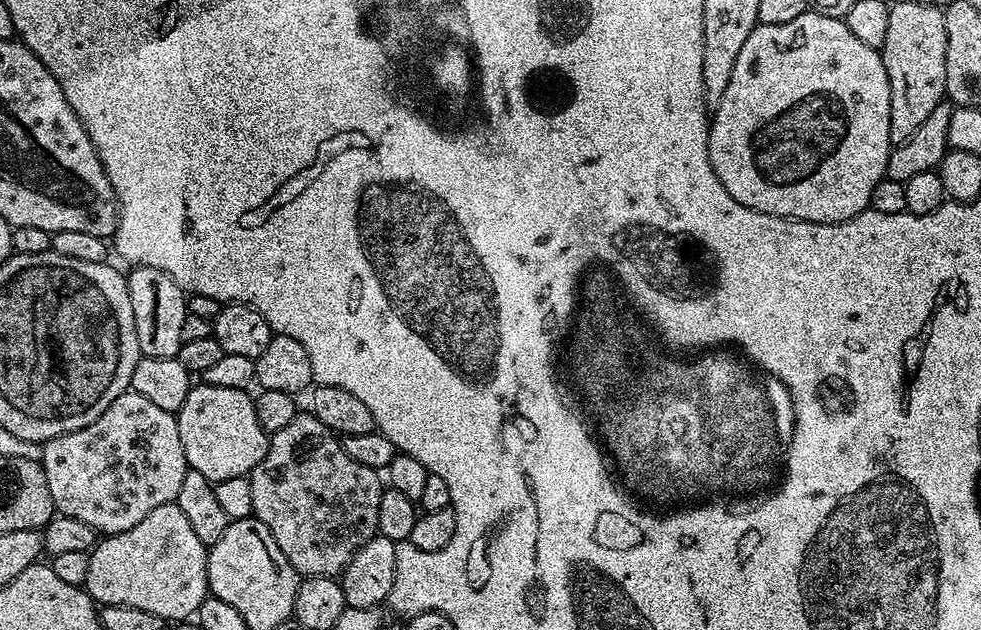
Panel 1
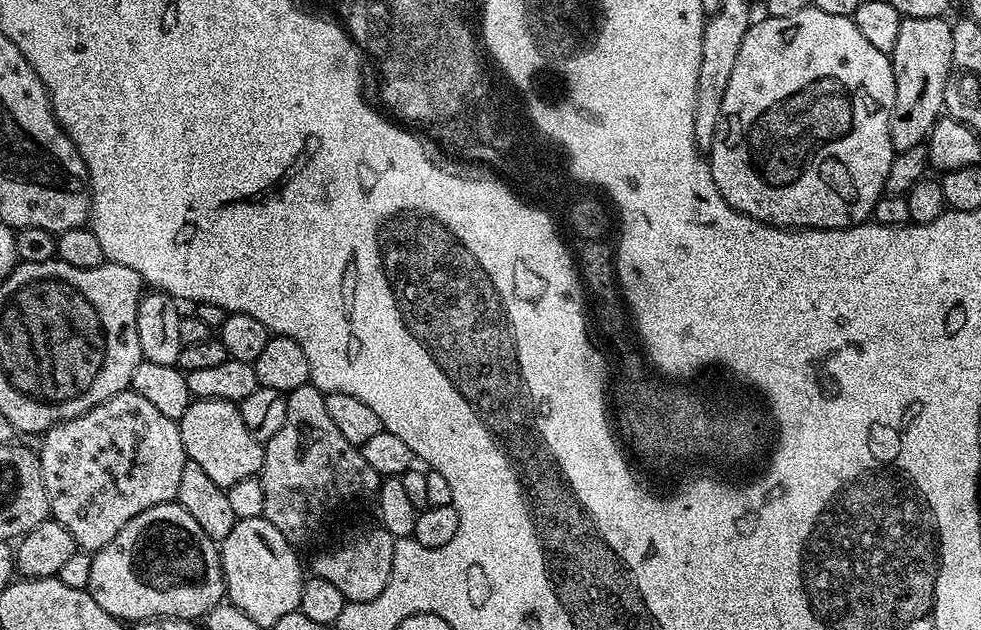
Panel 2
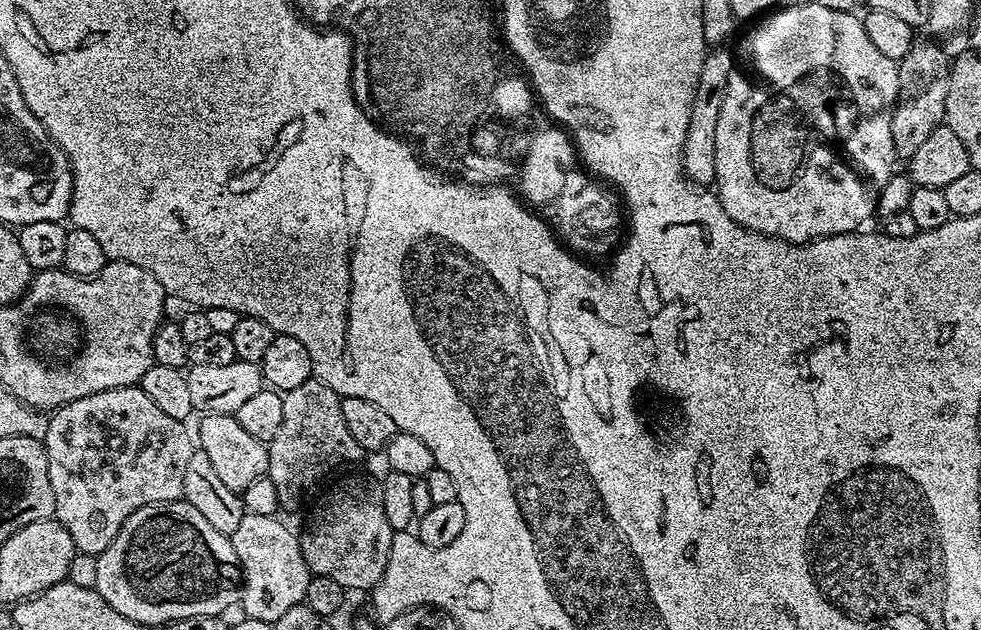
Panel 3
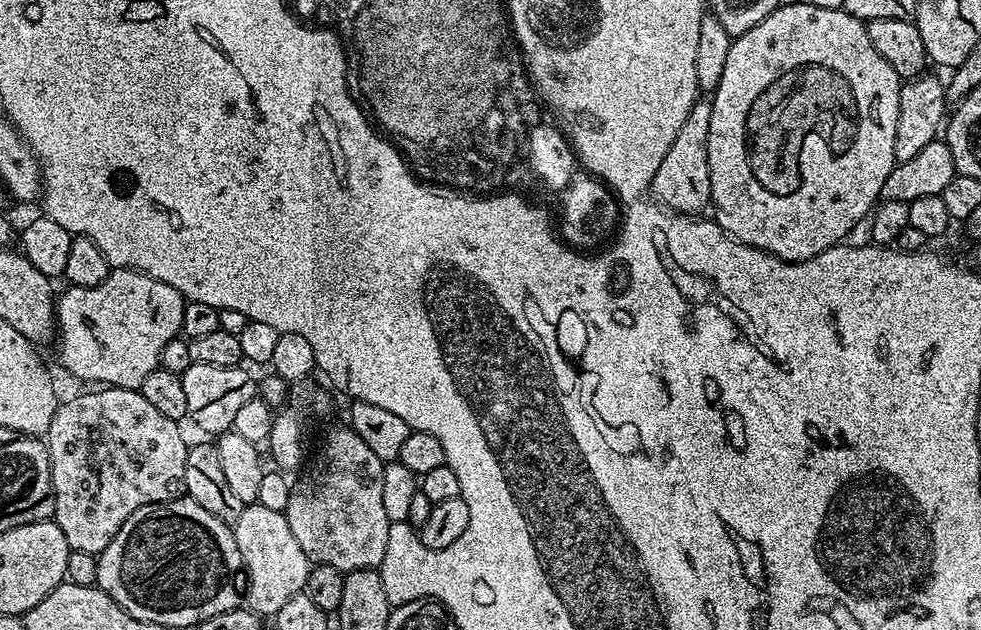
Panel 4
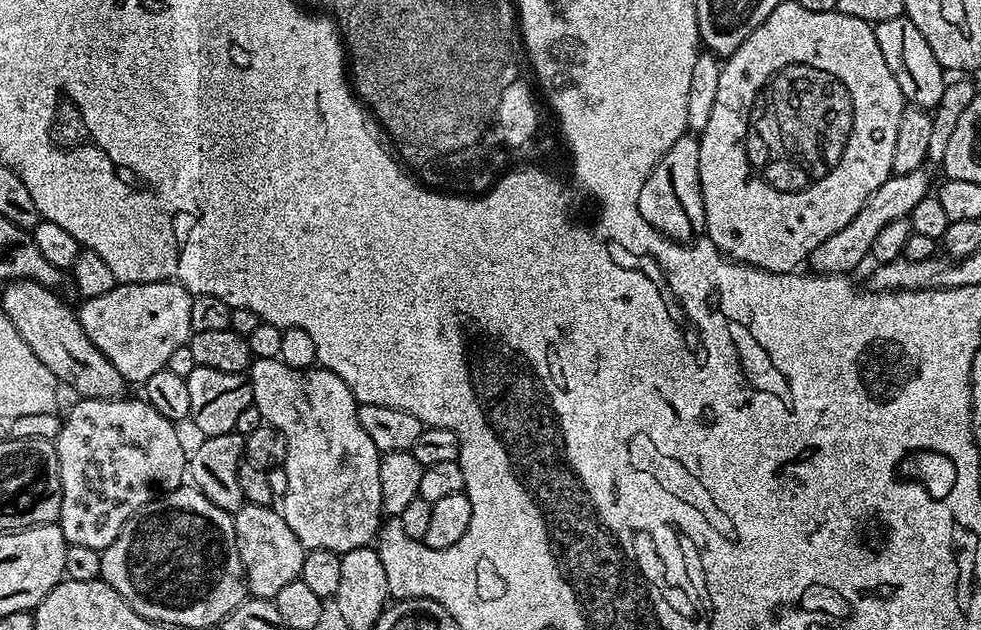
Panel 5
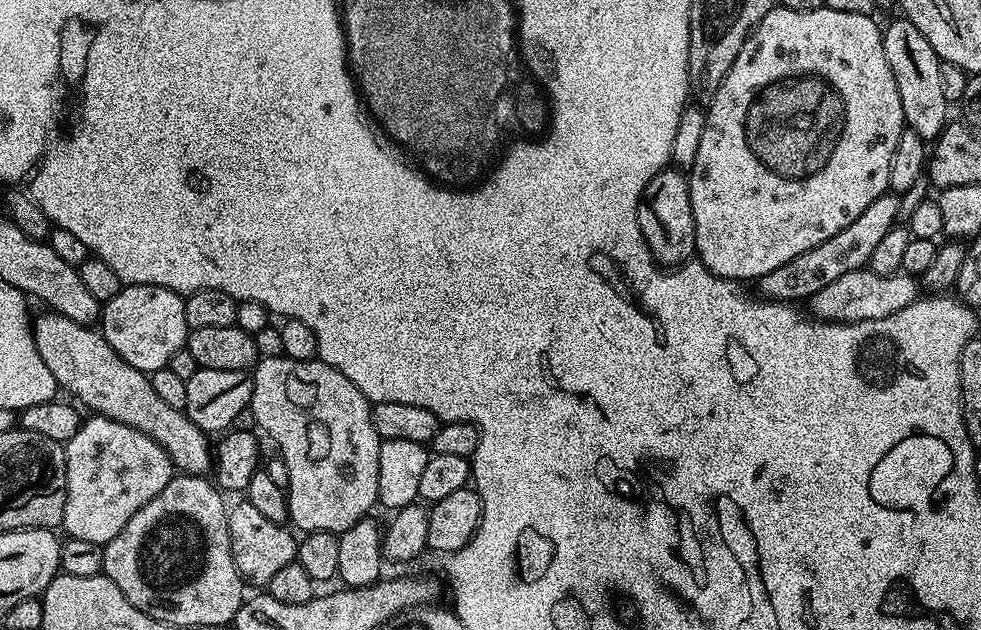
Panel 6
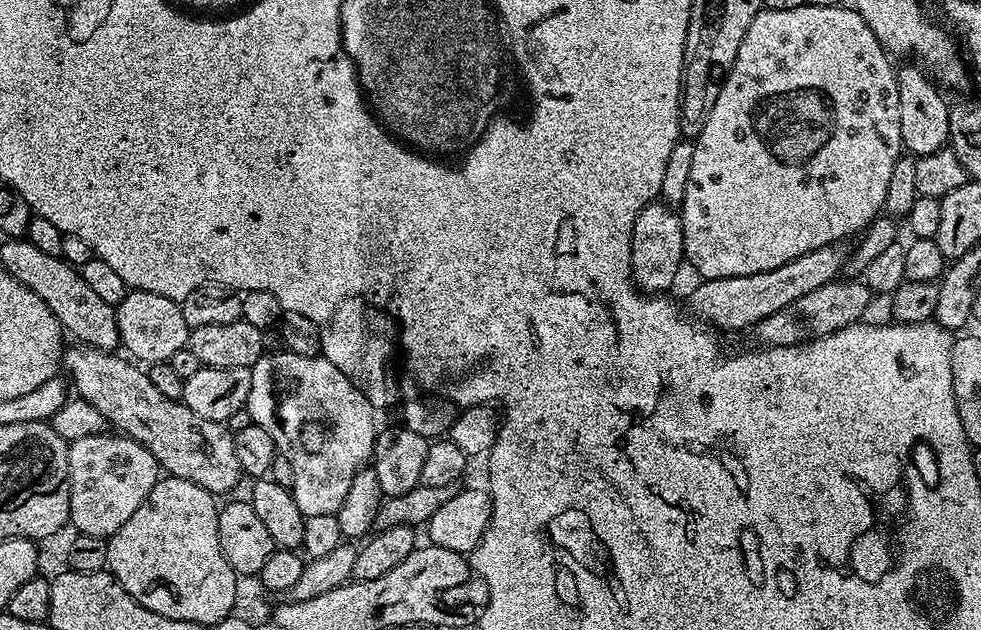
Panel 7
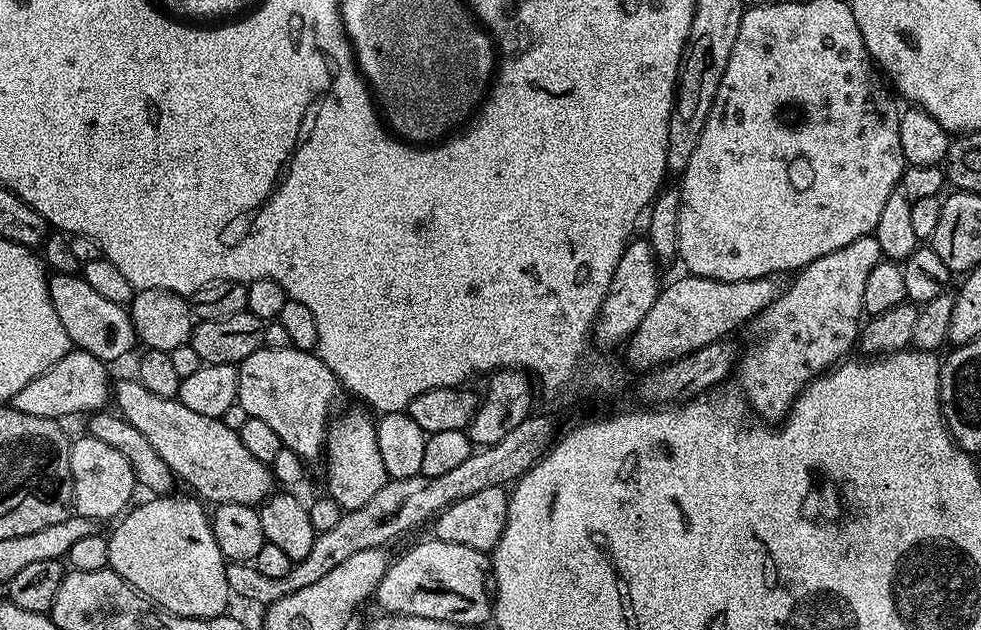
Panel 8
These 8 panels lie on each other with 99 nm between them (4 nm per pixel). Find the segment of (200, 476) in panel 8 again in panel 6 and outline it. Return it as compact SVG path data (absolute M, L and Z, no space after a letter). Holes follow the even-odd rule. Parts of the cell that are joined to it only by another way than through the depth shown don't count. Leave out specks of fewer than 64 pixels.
M51 310L41 311L40 317L32 320L32 337L42 362L54 374L57 385L77 396L75 399L89 413L105 416L114 422L122 422L131 428L142 430L158 446L166 450L173 465L189 476L204 476L213 467L214 448L209 437L188 417L187 412L168 405L158 398L151 379L134 366L130 366L106 342L95 327L70 322Z

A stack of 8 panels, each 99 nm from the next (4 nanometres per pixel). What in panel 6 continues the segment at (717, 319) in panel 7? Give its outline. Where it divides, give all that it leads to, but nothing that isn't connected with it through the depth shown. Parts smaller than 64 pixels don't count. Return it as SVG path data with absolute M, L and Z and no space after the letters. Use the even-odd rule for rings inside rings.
M885 194L874 198L846 230L838 230L834 238L826 238L826 242L818 242L814 250L806 250L798 254L798 258L790 258L786 266L778 266L770 274L761 276L758 281L760 287L759 295L769 300L778 300L781 302L801 302L807 301L822 286L830 286L830 282L842 278L842 274L850 274L854 270L865 267L874 254L875 248L878 247L878 241L885 236L891 228L897 227L898 224L898 206L900 205L900 196L896 194Z

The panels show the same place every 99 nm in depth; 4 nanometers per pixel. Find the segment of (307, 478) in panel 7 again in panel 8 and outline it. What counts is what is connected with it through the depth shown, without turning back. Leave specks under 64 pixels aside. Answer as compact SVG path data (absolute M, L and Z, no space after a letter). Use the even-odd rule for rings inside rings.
M262 347L238 366L236 399L249 417L267 422L277 432L285 448L312 462L319 452L321 455L326 444L328 407L336 396L336 387L336 375L320 361L315 351Z

